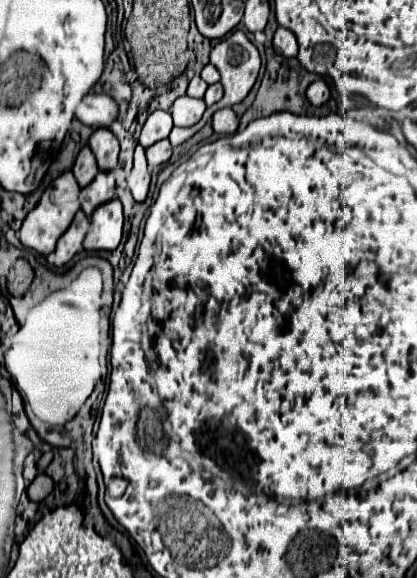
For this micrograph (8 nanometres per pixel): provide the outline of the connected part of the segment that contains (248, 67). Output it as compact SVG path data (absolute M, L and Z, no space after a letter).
M237 29L237 31L233 31L229 37L225 37L223 41L219 41L219 43L213 47L213 51L211 51L211 63L213 63L213 65L219 69L219 73L221 73L221 83L223 83L223 87L225 87L225 95L223 95L221 101L217 101L215 105L207 107L203 119L201 119L199 123L195 123L193 127L175 127L175 129L171 131L171 135L169 135L169 141L171 141L173 147L181 145L181 143L187 141L191 135L195 135L195 133L211 119L211 115L213 115L217 109L231 107L231 105L235 105L235 103L241 103L241 101L247 97L247 93L251 91L251 87L253 87L255 81L257 81L259 67L261 67L261 57L259 57L257 47L247 39L247 35L245 35L241 29Z

